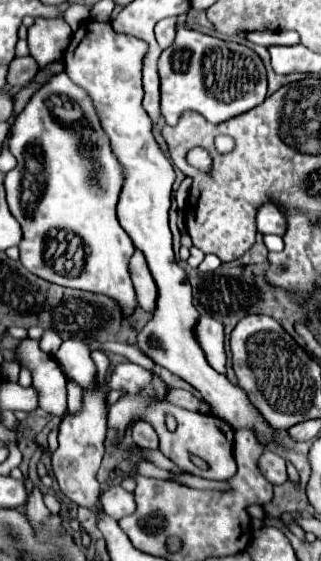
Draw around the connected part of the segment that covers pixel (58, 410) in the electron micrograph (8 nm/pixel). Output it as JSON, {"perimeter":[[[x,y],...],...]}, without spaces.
{"perimeter":[[[22,340],[16,358],[32,372],[32,386],[40,394],[40,408],[52,416],[66,412],[66,376],[56,360],[38,348],[36,340]]]}

